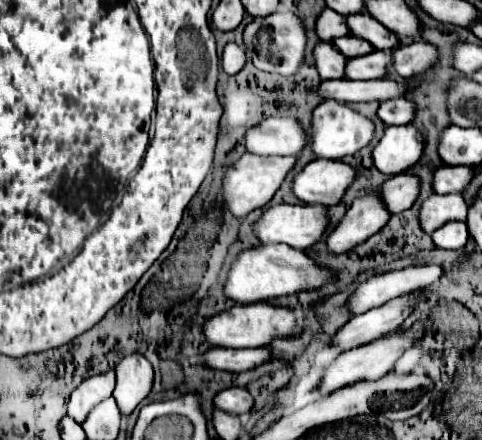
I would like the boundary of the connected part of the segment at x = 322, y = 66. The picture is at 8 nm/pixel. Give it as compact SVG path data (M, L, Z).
M318 41L314 45L314 61L322 79L342 79L346 57L326 41Z

